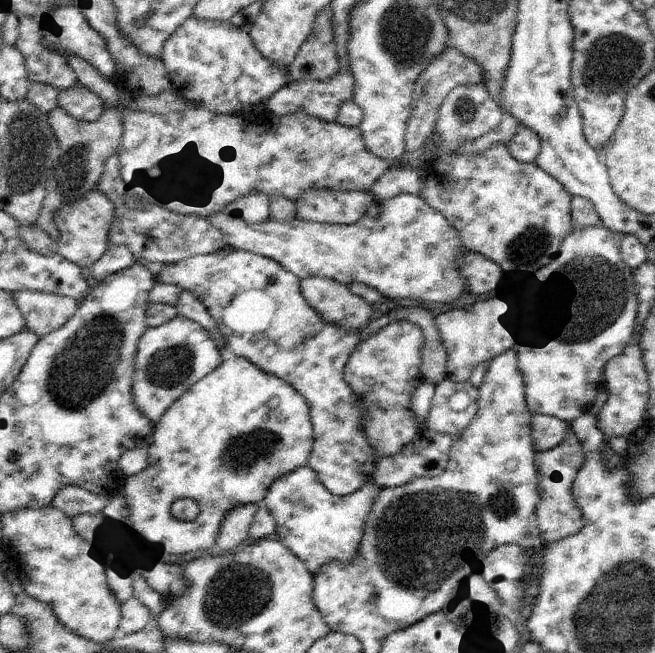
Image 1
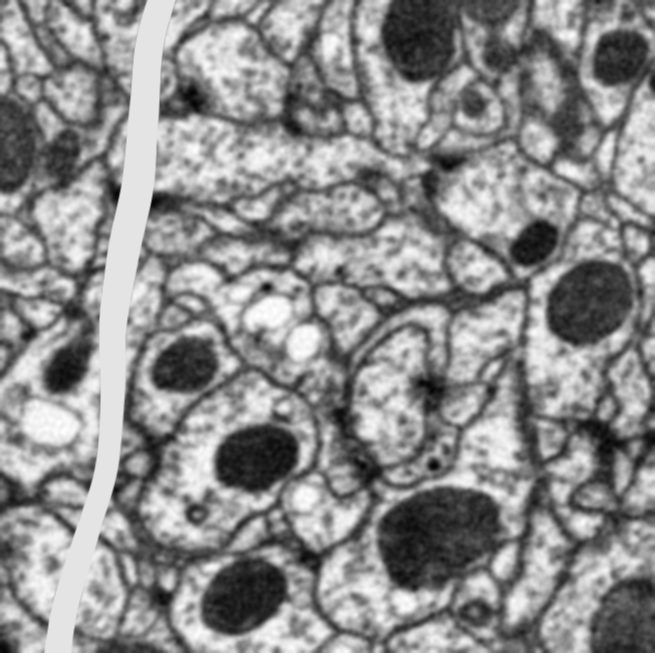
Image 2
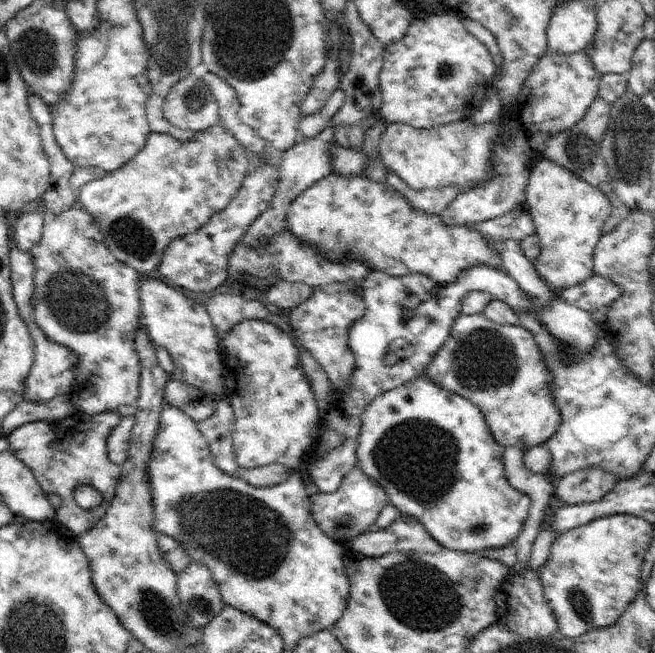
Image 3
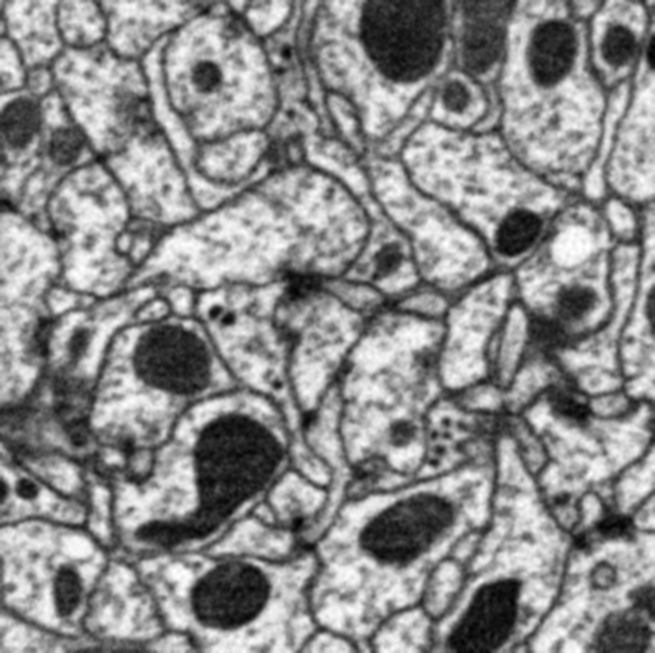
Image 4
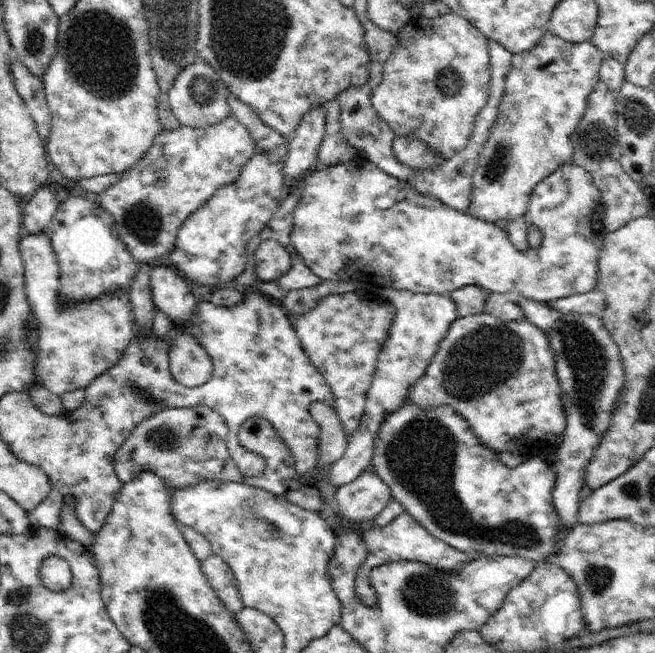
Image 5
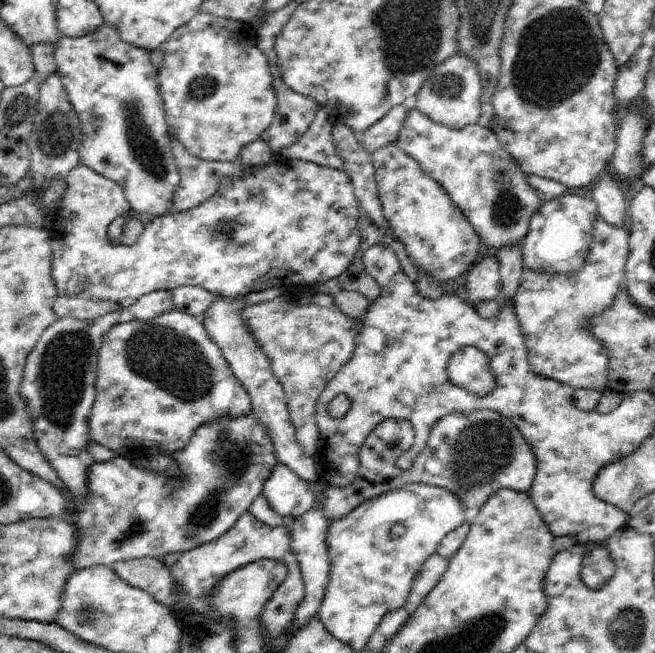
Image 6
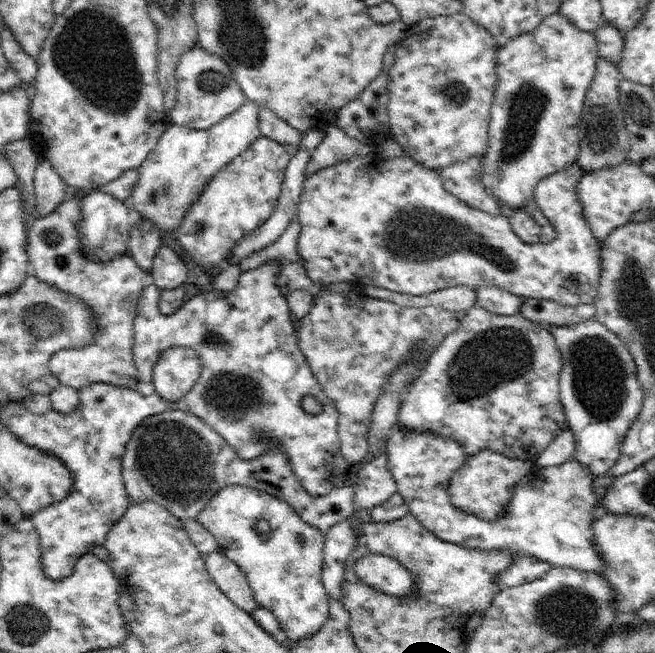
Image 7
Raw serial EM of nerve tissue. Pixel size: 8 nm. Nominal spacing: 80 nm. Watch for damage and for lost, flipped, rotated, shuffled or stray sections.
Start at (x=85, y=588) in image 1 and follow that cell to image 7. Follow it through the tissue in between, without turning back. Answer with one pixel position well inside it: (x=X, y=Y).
(x=634, y=565)

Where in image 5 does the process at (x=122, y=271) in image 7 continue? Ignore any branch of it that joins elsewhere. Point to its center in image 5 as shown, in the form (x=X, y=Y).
(x=77, y=343)

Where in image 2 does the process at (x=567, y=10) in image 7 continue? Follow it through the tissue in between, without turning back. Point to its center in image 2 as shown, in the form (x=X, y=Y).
(x=76, y=35)

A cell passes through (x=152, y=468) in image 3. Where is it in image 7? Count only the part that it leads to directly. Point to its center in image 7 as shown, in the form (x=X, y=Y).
(x=283, y=558)

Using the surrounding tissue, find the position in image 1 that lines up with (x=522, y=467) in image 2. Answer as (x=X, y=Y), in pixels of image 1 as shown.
(x=511, y=465)

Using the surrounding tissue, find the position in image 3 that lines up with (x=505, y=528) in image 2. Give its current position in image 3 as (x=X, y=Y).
(x=160, y=526)

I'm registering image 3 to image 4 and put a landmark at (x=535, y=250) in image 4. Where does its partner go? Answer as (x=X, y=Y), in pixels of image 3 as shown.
(x=119, y=250)

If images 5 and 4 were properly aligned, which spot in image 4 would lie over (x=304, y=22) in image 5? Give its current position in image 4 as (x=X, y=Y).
(x=350, y=22)

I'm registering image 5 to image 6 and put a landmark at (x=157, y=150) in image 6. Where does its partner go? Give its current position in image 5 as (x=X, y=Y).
(x=497, y=150)

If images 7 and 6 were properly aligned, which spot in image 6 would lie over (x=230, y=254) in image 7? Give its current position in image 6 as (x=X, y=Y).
(x=424, y=254)

